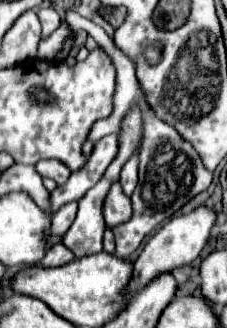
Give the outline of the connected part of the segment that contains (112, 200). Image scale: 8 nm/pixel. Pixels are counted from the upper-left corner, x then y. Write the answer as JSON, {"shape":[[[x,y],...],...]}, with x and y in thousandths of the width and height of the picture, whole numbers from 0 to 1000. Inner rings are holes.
{"shape":[[[502,555],[467,591],[467,616],[458,628],[467,634],[467,683],[476,695],[493,695],[502,683],[537,683],[573,665],[573,646],[581,646],[581,622],[573,622],[573,604],[537,585],[537,567],[520,555]]]}

